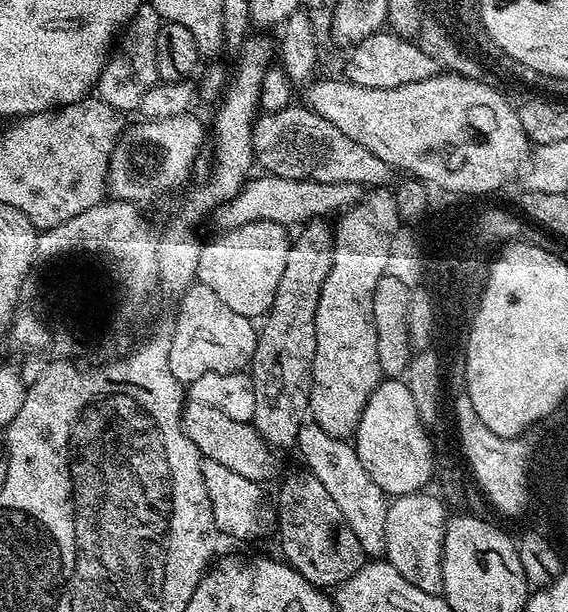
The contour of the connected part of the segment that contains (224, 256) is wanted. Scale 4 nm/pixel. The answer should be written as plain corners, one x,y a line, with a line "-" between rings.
257,220
220,233
221,236
202,245
196,281
216,292
238,315
252,320
264,317
275,302
281,276
287,267
291,243
287,232
286,225

